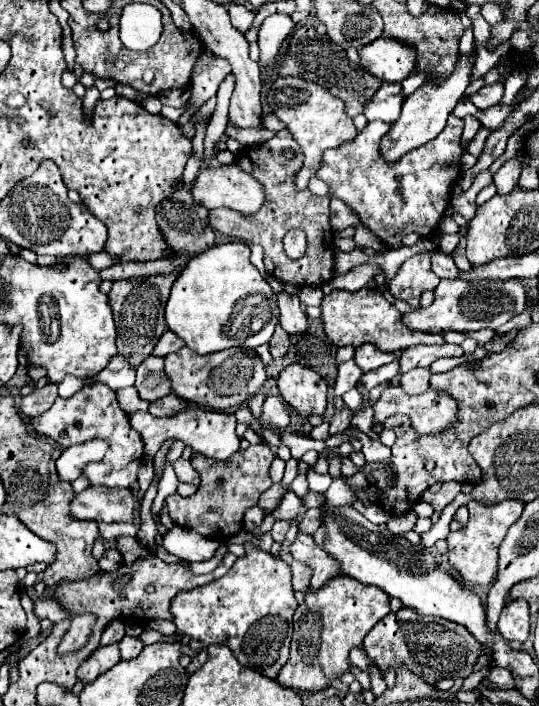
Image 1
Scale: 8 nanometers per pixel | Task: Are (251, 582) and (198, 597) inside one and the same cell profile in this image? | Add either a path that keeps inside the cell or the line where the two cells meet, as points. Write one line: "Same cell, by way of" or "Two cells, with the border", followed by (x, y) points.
Same cell, by way of (224, 581)

